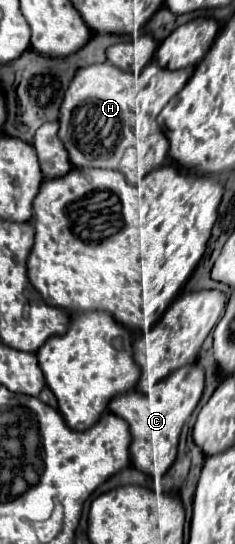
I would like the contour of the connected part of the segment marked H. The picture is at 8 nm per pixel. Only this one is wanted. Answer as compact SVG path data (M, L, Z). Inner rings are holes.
M152 60L140 76L122 72L110 62L78 70L60 108L58 136L70 154L70 162L76 168L118 170L124 172L128 180L140 178L142 168L144 174L146 170L160 168L166 160L168 140L162 134L156 118L186 82L188 70L164 70L156 64L156 60Z

